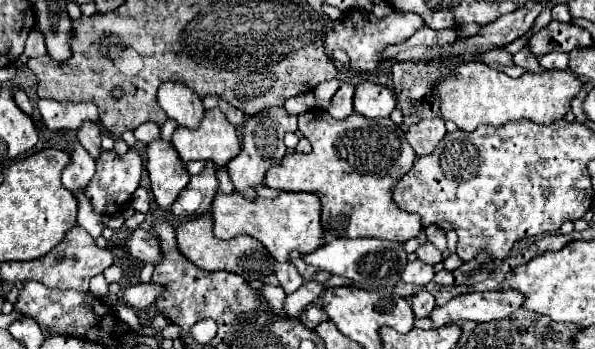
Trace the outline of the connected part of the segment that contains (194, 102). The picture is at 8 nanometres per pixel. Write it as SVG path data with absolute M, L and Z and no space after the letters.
M164 82L158 90L158 104L178 126L198 128L204 118L202 100L182 84Z

